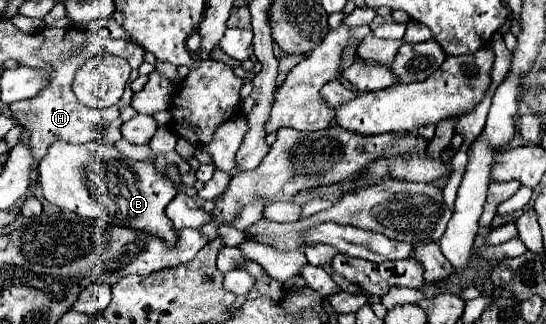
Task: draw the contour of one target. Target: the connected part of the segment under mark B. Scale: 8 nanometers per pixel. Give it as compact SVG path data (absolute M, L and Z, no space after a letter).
M102 139L82 145L54 141L38 163L38 183L44 197L60 209L74 211L82 217L102 219L104 223L112 225L146 229L148 233L164 239L168 245L174 245L176 241L176 231L172 229L164 209L178 191L150 159L136 161L124 157L114 145L108 145Z

